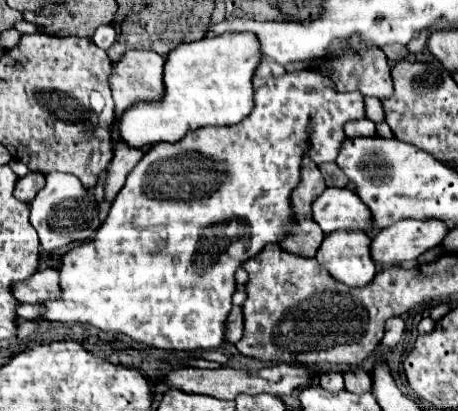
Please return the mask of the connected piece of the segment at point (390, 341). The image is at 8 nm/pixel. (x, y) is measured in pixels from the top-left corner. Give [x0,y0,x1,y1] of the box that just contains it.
[381,317,405,349]

